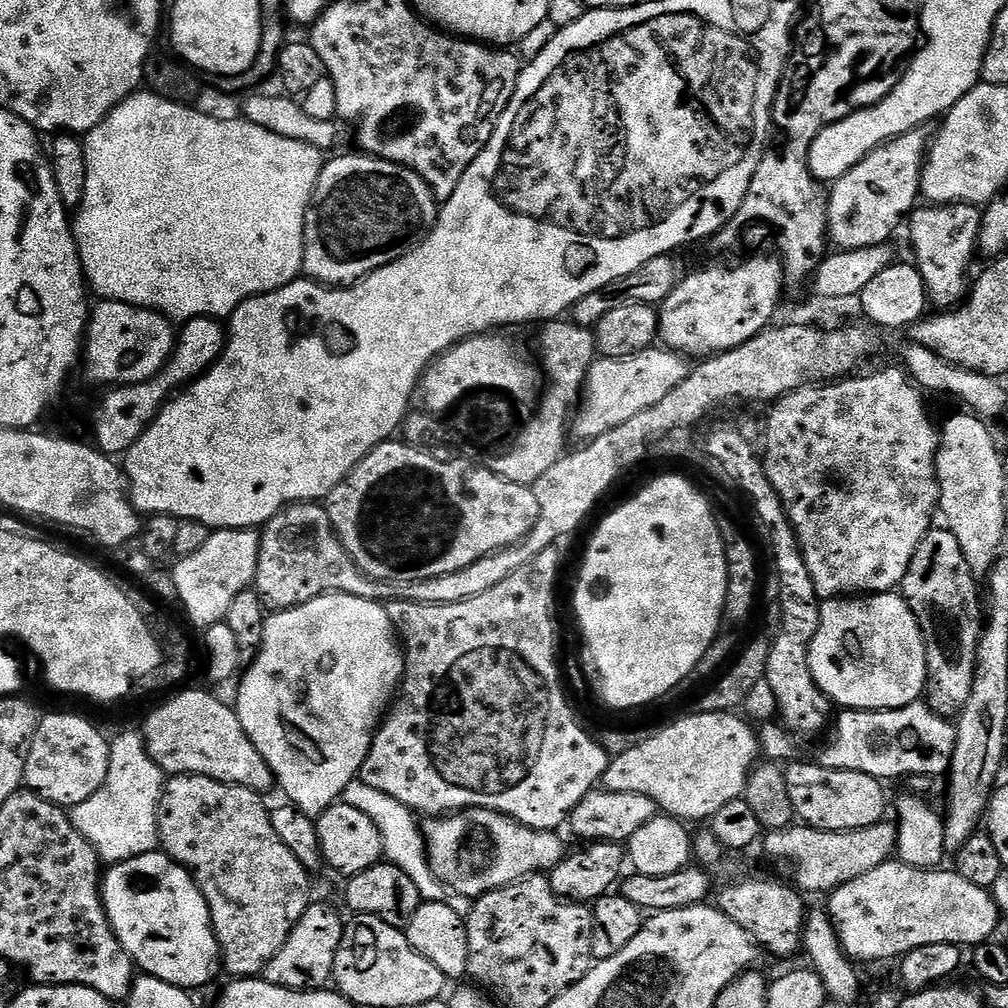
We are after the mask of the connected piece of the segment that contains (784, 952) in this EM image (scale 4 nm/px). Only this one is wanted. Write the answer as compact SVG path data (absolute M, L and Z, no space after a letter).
M748 876L721 890L718 907L726 914L726 918L730 918L730 922L742 926L742 930L746 930L748 937L756 941L763 951L765 948L776 956L792 956L801 951L804 943L806 907L805 897L791 883L788 884Z

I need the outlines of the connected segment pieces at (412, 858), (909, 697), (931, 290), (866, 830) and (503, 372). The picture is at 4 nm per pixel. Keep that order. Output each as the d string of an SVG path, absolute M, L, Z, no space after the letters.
M358 778L352 780L350 786L346 786L342 800L343 803L362 810L362 814L366 814L366 818L370 818L370 822L374 822L374 826L378 826L378 834L382 834L387 863L398 866L398 870L402 870L409 876L414 882L414 886L418 886L420 895L425 901L450 906L450 910L454 910L454 914L465 918L470 914L473 897L463 896L450 890L432 873L432 867L428 861L428 845L424 843L421 825L419 823L416 825L417 817L412 809L406 807L402 802L390 798L390 794L386 794L382 790L374 790L374 786L366 786Z
M895 591L823 601L820 625L808 647L808 665L813 682L827 694L833 705L857 712L881 712L915 704L925 695L928 682L924 635L903 595Z
M929 203L924 207L928 208L913 208L906 221L906 232L908 228L912 248L916 251L914 263L922 274L929 301L933 305L937 304L937 309L951 310L957 307L970 291L968 267L971 266L972 259L978 256L982 212L974 204Z
M881 822L874 826L862 826L862 830L846 830L845 832L827 832L807 826L789 826L786 828L773 828L765 831L762 836L764 840L764 852L772 860L781 860L784 864L792 867L796 875L794 884L801 893L824 892L831 894L835 888L842 887L846 882L854 878L862 878L874 870L874 866L882 866L887 860L893 859L896 851L896 826L892 822Z
M504 334L471 336L468 340L463 340L461 344L448 349L429 364L428 371L424 373L418 385L419 395L424 395L425 406L423 407L429 413L447 413L448 400L456 400L456 396L464 392L464 388L472 388L473 385L497 384L511 389L518 396L539 397L541 395L542 372L537 361L523 356L512 345L510 337L500 335Z

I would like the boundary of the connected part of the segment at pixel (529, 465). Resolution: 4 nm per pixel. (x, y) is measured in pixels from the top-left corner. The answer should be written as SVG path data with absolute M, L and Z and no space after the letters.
M568 318L549 320L543 328L539 359L546 373L546 387L539 397L536 411L520 431L520 436L509 447L512 449L490 464L492 471L502 478L529 486L536 484L538 478L542 478L542 474L546 474L546 470L550 470L550 466L554 466L554 462L558 462L558 458L564 455L564 443L570 440L568 421L573 419L577 411L584 391L584 379L588 377L592 361L598 356L593 329L583 328Z

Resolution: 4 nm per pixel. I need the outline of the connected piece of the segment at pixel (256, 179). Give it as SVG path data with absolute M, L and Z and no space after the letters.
M137 90L126 97L94 131L83 137L83 141L86 150L86 190L74 216L74 231L84 267L84 279L95 295L97 292L97 297L132 304L135 308L150 308L164 313L173 322L197 320L199 316L228 318L250 297L285 288L303 273L304 219L322 167L322 153L314 146L296 142L294 138L284 138L282 134L274 134L243 118L219 120L216 116L207 116L196 106L167 100L151 90Z

